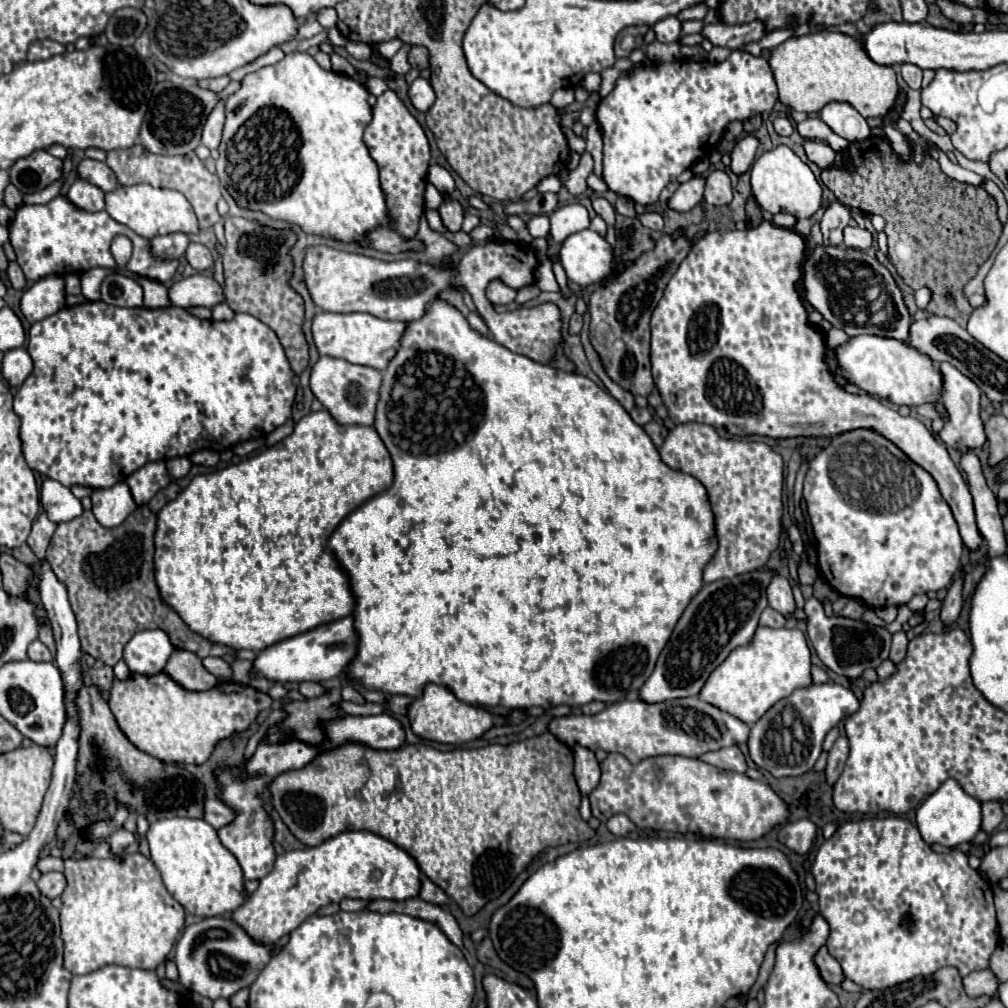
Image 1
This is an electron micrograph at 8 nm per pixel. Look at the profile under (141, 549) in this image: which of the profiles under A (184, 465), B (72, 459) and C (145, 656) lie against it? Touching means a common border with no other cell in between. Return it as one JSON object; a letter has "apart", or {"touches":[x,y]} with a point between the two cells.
{"A":"apart","B":"apart","C":{"touches":[145,630]}}

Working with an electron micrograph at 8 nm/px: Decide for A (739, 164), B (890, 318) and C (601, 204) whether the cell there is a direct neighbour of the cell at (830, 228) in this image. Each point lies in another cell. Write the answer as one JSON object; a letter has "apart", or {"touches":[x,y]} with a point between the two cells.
{"A":"apart","B":{"touches":[832,244]},"C":"apart"}

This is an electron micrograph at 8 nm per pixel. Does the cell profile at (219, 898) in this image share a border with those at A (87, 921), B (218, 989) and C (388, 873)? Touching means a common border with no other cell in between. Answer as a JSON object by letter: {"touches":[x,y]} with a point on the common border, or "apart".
{"A":{"touches":[164,884]},"B":{"touches":[211,916]},"C":{"touches":[240,905]}}

